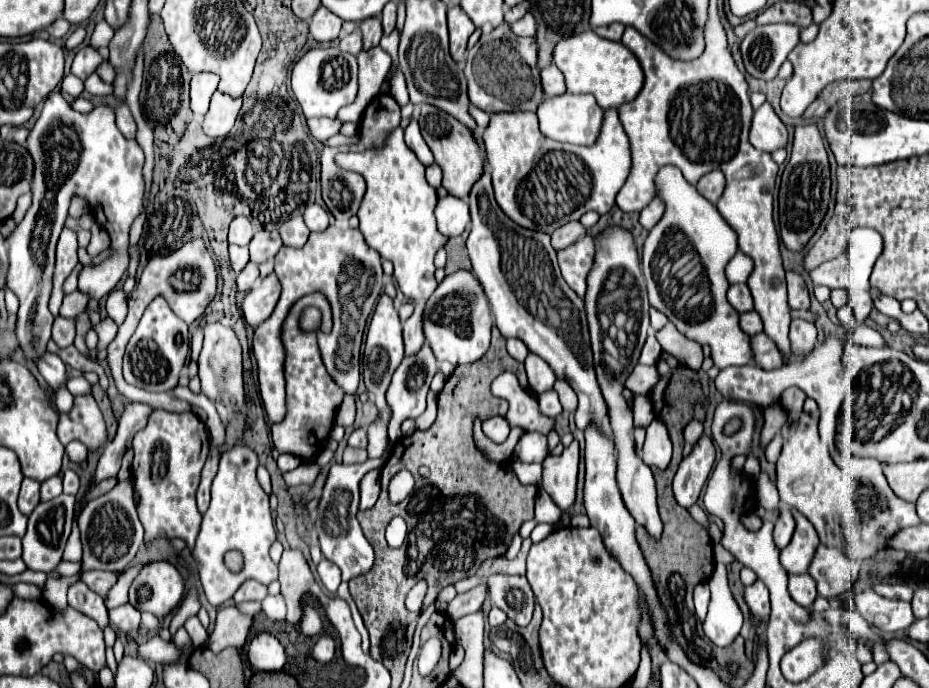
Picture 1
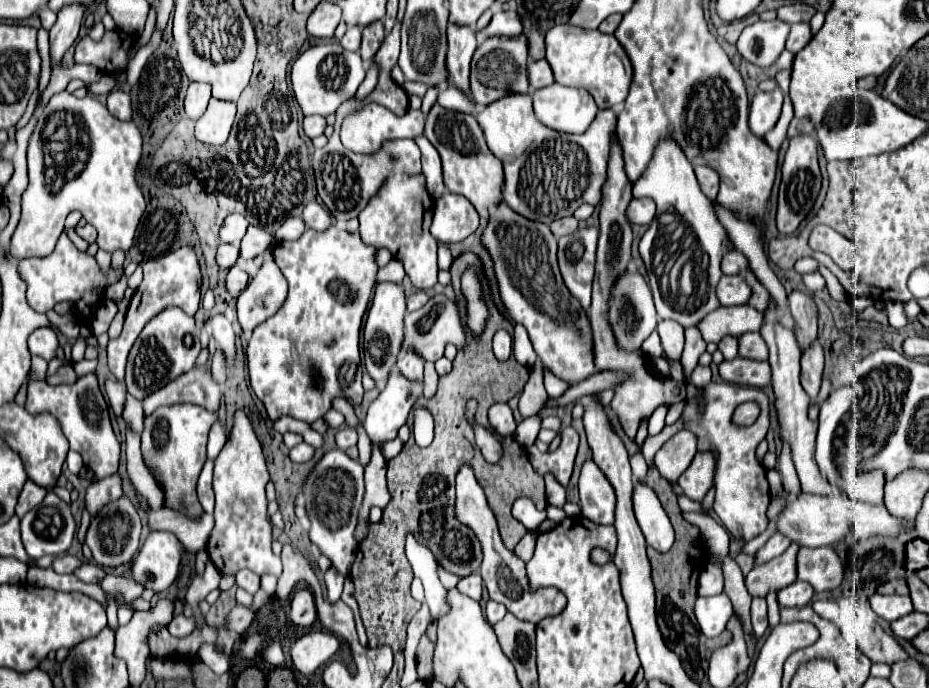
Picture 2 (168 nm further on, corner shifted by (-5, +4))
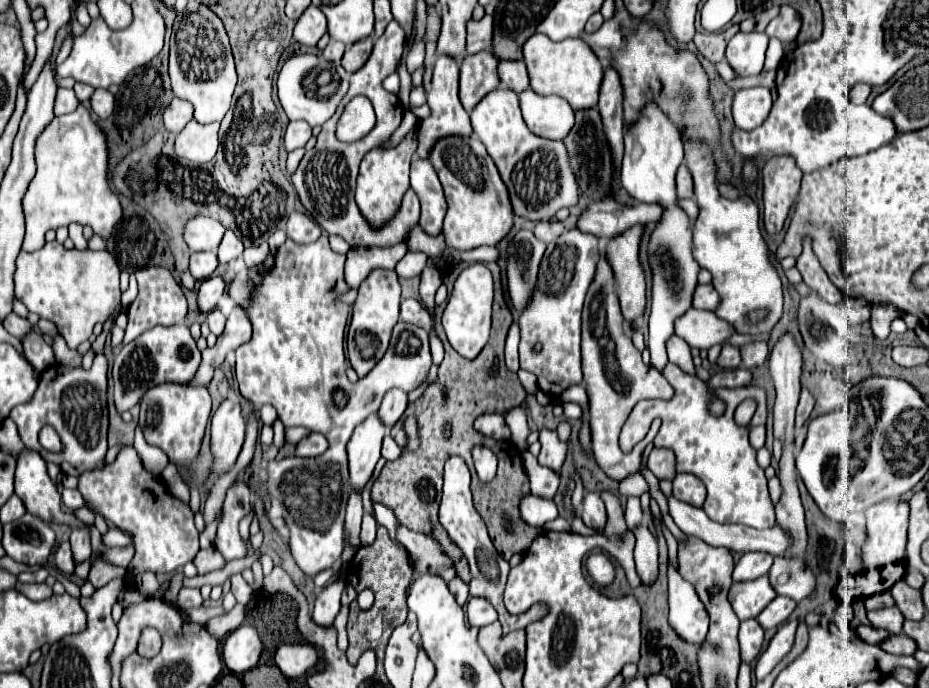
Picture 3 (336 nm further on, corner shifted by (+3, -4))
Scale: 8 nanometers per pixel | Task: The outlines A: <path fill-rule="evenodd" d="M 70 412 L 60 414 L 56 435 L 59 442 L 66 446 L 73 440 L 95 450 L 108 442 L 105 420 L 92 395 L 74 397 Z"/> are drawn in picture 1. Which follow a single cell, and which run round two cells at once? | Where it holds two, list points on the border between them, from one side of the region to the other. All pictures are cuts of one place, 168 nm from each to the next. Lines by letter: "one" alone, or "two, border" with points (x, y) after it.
A: one

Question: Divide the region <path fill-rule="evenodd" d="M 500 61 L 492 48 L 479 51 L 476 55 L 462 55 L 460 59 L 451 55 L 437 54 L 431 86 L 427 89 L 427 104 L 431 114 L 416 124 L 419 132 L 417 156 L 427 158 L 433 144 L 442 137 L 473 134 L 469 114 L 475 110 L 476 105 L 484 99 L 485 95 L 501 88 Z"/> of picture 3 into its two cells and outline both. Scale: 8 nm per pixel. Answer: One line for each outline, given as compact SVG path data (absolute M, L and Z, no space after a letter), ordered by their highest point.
M492 48L460 57L459 98L469 114L485 95L501 88L500 61Z
M437 54L435 58L431 86L427 89L427 104L431 109L431 114L416 124L419 132L417 156L427 158L433 144L442 137L473 134L469 113L466 112L459 98L459 62L460 59L451 55Z

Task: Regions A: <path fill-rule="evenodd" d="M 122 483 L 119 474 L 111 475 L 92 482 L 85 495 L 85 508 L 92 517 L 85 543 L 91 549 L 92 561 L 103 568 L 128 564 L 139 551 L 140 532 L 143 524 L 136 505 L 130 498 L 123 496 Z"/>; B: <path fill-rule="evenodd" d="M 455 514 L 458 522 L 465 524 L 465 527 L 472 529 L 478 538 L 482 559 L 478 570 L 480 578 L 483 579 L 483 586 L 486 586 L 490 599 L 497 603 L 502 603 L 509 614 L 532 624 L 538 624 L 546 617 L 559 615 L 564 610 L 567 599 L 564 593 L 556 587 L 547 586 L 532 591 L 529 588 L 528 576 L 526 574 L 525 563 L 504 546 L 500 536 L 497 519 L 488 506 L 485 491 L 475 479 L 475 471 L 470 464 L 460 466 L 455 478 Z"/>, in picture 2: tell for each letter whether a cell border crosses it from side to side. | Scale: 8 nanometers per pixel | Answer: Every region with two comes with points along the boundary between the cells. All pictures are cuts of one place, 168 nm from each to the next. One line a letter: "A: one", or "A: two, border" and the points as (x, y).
A: two, border (122, 496), (108, 502), (92, 518)
B: one

